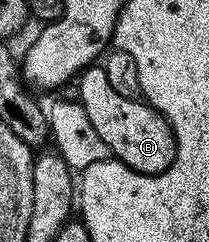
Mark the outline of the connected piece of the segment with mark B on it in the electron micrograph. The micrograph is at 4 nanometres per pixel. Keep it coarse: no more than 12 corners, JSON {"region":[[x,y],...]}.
{"region":[[105,67],[77,77],[77,103],[113,159],[149,176],[178,147],[141,99],[116,94]]}

